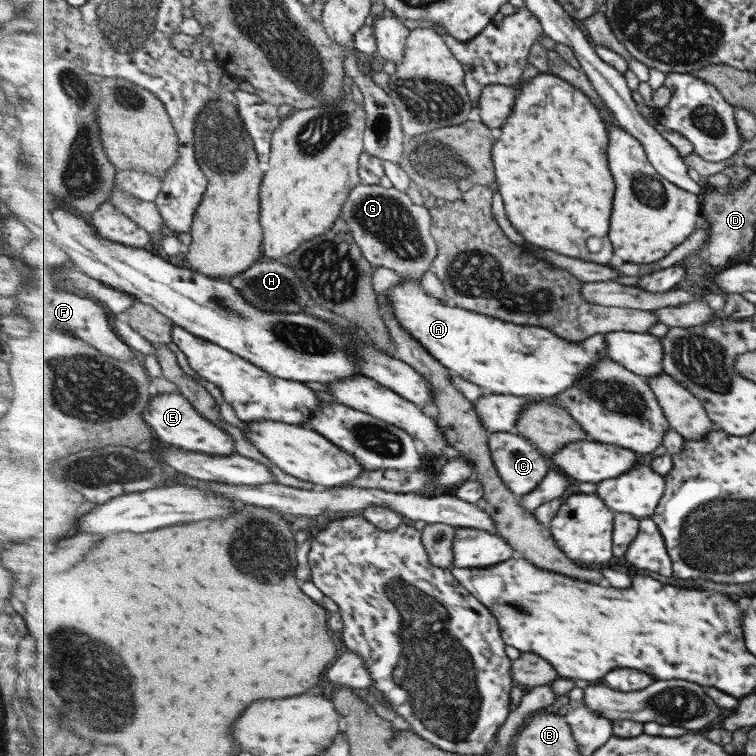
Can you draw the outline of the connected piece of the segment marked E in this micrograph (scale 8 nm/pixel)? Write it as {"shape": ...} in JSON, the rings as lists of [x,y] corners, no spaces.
{"shape":[[[177,390],[170,394],[158,394],[153,396],[151,404],[145,408],[143,417],[149,426],[152,427],[156,436],[163,442],[177,447],[201,454],[213,456],[235,456],[233,438],[209,419],[203,418],[193,404],[180,394]]]}

